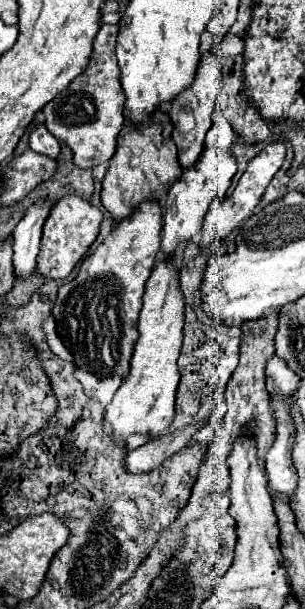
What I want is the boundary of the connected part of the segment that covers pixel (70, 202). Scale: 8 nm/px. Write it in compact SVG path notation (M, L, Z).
M64 196L60 198L52 210L50 216L44 222L44 232L40 240L40 252L38 252L38 272L44 278L54 278L62 280L68 278L70 272L74 270L76 262L88 252L90 244L96 240L98 230L102 222L102 212L90 204L88 200L80 196Z

